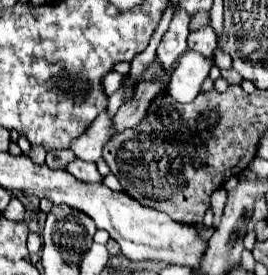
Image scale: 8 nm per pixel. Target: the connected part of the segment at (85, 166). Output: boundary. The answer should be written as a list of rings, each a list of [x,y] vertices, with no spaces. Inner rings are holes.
[[[81,159],[71,161],[71,163],[67,165],[67,171],[69,171],[73,177],[77,177],[79,181],[83,181],[83,183],[101,183],[101,181],[103,181],[103,177],[99,175],[95,163],[87,163],[87,161],[81,161]]]

